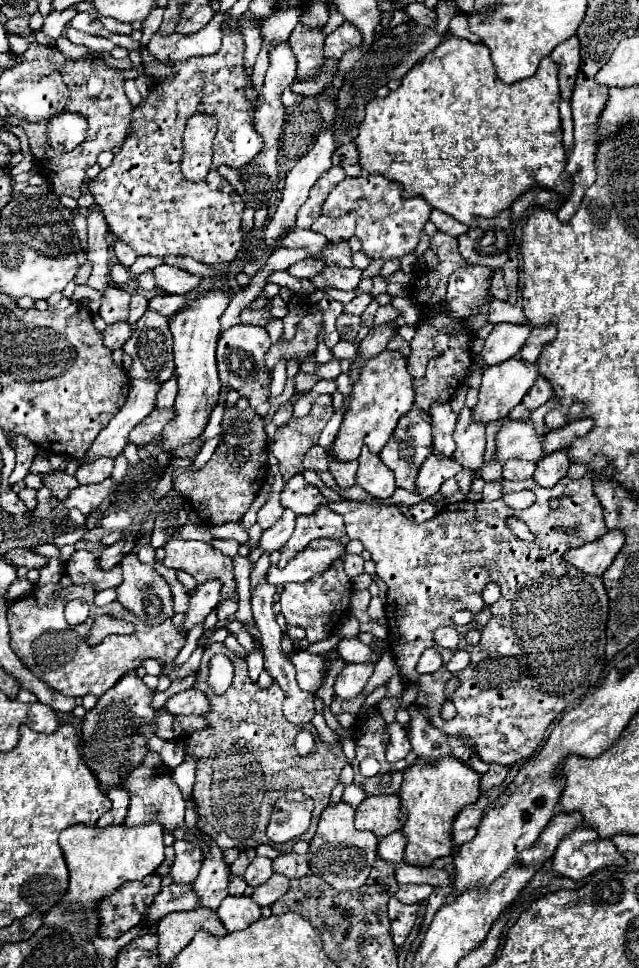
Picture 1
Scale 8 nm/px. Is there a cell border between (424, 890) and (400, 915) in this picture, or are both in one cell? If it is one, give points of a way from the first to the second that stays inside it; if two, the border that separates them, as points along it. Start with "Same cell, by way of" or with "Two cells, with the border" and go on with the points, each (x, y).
Two cells, with the border (395, 895), (397, 896), (398, 901), (404, 902), (406, 905), (419, 904)

